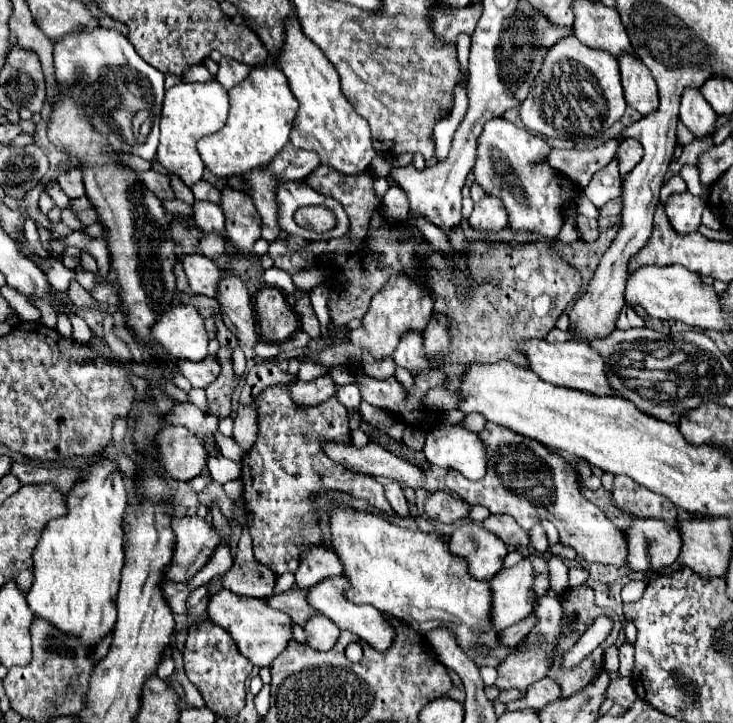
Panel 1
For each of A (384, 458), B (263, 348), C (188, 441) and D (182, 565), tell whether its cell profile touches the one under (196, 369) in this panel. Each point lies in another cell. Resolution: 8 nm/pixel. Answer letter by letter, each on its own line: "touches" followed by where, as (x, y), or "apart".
A: apart
B: apart
C: apart
D: apart

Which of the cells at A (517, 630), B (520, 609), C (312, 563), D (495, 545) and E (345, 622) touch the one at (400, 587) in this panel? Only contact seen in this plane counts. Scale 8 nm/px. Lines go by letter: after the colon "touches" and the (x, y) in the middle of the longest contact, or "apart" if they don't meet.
A: touches (506, 644)
B: touches (491, 608)
C: touches (338, 556)
D: touches (467, 563)
E: touches (362, 603)

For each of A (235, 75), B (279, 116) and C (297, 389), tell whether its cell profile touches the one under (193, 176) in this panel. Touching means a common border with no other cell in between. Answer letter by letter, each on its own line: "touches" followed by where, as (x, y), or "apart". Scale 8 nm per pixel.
A: touches (221, 84)
B: touches (213, 132)
C: apart

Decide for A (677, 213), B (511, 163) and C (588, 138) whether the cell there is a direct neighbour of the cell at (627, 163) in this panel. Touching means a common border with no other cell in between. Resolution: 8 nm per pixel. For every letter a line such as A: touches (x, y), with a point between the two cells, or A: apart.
A: apart
B: apart
C: apart

